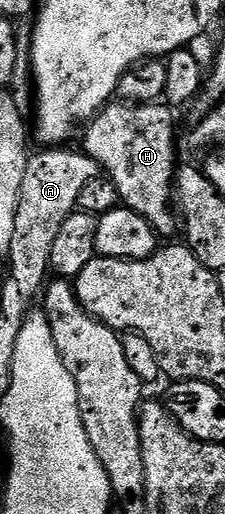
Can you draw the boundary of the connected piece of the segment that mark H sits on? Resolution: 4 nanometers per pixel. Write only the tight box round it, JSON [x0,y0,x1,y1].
[83,102,179,237]

